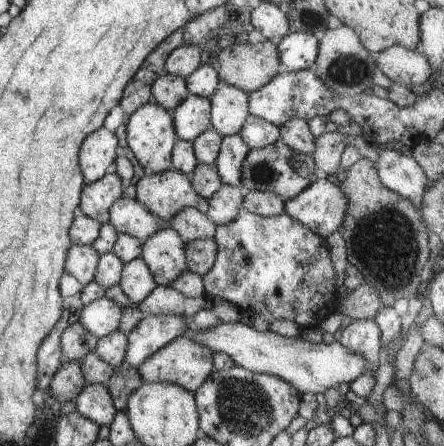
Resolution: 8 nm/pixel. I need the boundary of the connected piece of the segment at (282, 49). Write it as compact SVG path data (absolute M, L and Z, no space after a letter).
M304 32L289 33L276 43L279 60L287 71L312 69L317 60L319 37Z

